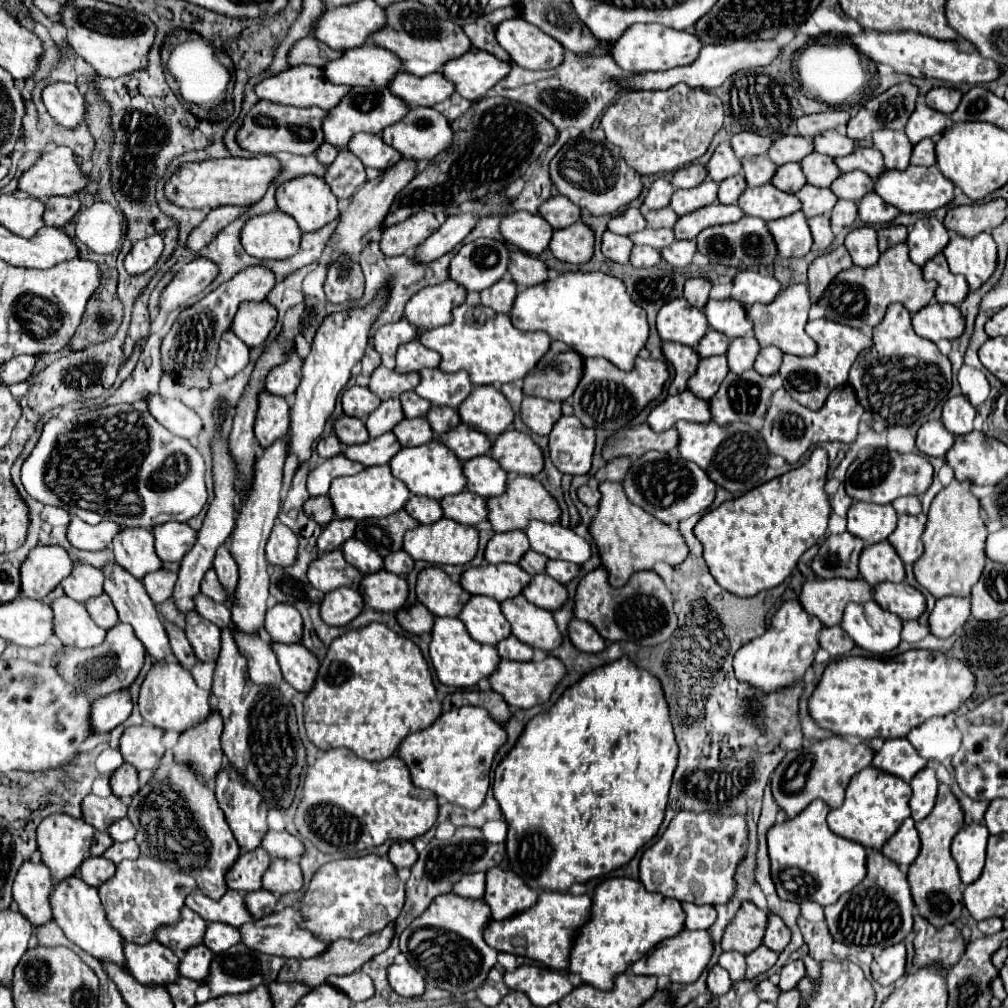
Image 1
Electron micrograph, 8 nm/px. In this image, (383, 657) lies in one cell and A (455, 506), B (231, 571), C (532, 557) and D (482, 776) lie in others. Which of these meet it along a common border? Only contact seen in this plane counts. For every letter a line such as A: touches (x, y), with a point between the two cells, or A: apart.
A: apart
B: apart
C: apart
D: touches (417, 731)

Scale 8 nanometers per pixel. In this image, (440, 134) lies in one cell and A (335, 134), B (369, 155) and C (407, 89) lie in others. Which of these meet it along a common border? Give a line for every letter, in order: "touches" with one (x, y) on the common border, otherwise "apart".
A: touches (395, 123)
B: touches (391, 146)
C: touches (421, 106)

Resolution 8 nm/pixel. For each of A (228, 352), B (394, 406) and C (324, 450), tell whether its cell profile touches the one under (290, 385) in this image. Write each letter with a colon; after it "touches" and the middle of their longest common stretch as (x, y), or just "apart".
A: apart
B: apart
C: apart

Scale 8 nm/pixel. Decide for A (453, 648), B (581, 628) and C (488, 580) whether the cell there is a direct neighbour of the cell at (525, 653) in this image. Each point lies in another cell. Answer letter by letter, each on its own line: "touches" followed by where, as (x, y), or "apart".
A: touches (498, 652)
B: apart
C: apart

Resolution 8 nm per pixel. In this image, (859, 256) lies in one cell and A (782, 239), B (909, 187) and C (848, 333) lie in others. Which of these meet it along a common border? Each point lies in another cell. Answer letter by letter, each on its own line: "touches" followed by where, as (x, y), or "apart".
A: apart
B: apart
C: apart

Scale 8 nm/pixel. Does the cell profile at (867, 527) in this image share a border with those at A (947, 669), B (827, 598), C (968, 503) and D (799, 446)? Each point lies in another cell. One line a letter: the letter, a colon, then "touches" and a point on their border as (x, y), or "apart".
A: apart
B: apart
C: apart
D: apart

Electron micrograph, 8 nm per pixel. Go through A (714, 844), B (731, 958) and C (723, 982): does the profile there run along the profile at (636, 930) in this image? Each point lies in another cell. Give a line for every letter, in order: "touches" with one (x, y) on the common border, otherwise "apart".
A: touches (659, 892)
B: apart
C: apart

